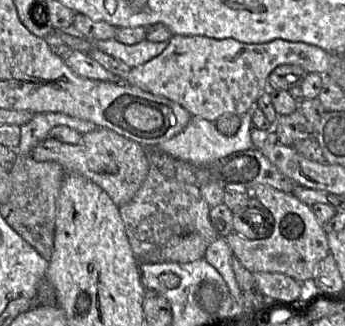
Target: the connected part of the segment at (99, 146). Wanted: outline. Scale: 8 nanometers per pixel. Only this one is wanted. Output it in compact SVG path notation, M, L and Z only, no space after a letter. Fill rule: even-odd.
M104 127L82 134L78 144L63 143L51 137L41 141L30 153L36 161L57 162L65 174L80 174L101 187L117 205L128 203L144 182L150 163L139 143Z

